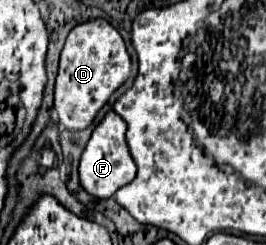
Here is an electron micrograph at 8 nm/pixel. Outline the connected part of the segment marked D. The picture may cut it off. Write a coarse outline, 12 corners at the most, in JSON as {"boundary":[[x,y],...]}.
{"boundary":[[108,20],[70,30],[54,110],[88,128],[130,78],[126,44]]}

